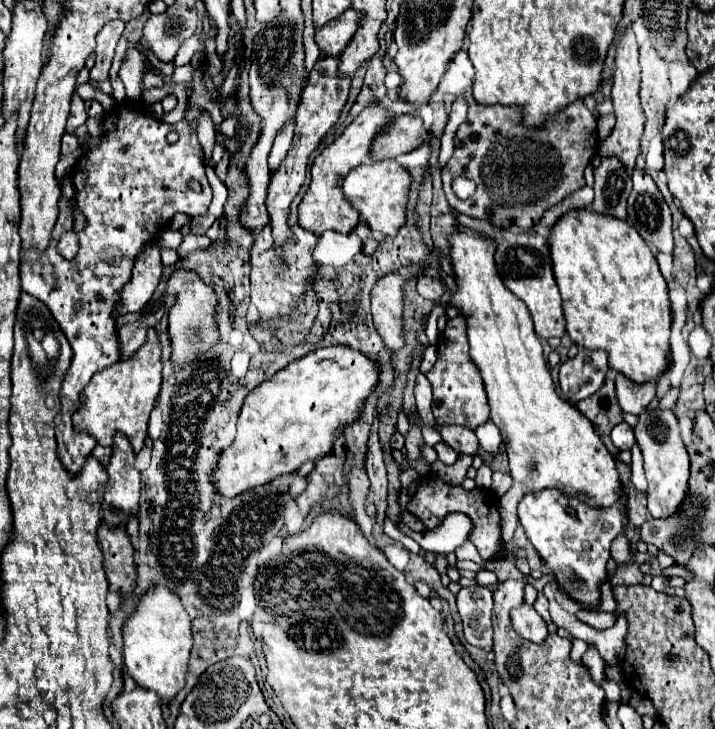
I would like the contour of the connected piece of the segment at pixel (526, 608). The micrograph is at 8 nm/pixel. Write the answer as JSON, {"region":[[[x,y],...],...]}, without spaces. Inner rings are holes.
{"region":[[[521,605],[511,609],[511,623],[513,629],[527,641],[541,643],[547,637],[547,625],[541,615],[531,605]]]}

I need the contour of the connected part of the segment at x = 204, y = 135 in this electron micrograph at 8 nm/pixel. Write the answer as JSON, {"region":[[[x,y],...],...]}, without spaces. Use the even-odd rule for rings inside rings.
{"region":[[[207,111],[201,113],[201,117],[197,119],[197,139],[201,141],[201,147],[205,151],[205,157],[211,157],[211,149],[215,145],[215,125],[209,117]]]}

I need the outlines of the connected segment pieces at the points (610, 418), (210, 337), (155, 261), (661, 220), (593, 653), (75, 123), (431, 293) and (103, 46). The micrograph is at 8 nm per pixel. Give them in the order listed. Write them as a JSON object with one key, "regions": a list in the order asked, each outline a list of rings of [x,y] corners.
{"regions":[[[[605,381],[601,391],[593,393],[585,401],[577,403],[577,409],[597,427],[599,433],[609,435],[609,431],[621,423],[621,407],[615,397],[615,383]]],[[[177,269],[169,277],[167,293],[177,297],[175,305],[169,311],[169,337],[171,337],[171,349],[173,349],[173,363],[183,365],[183,363],[193,361],[193,357],[197,357],[197,355],[207,353],[209,349],[213,349],[219,343],[219,333],[213,323],[217,295],[211,287],[207,287],[197,277],[197,273],[185,271],[185,269]]],[[[157,243],[147,245],[133,267],[131,281],[121,291],[121,303],[117,305],[117,315],[139,311],[141,305],[145,305],[151,299],[163,273],[161,265],[163,263],[159,257],[159,245]]],[[[633,169],[633,191],[629,195],[629,223],[637,233],[661,253],[673,251],[671,235],[671,211],[659,193],[651,175],[641,169]]],[[[589,644],[588,650],[582,656],[582,663],[588,669],[593,681],[600,685],[605,678],[604,661],[593,645]]],[[[75,93],[73,99],[71,99],[71,115],[69,115],[69,121],[67,121],[67,131],[73,133],[79,125],[83,125],[87,121],[87,113],[85,113],[85,105],[83,105],[83,99]]],[[[421,275],[417,277],[417,293],[423,297],[423,299],[431,299],[431,301],[439,301],[441,295],[443,295],[443,283],[431,275]]],[[[109,21],[97,33],[97,49],[95,49],[95,67],[91,69],[91,83],[105,81],[109,77],[109,67],[115,55],[117,41],[125,28],[123,21]]]]}

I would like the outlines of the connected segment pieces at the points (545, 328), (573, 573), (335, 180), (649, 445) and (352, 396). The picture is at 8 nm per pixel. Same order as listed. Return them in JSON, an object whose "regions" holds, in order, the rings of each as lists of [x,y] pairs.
{"regions":[[[[457,213],[455,217],[459,221],[459,225],[465,231],[477,231],[477,233],[485,233],[491,239],[495,239],[497,243],[497,253],[495,253],[495,263],[499,269],[499,275],[505,283],[505,287],[509,291],[513,291],[531,311],[533,315],[533,323],[535,323],[535,333],[543,339],[549,337],[563,337],[565,335],[565,317],[563,317],[563,309],[561,309],[561,295],[553,277],[553,269],[551,269],[551,259],[549,259],[549,243],[545,237],[537,235],[537,233],[511,233],[511,231],[493,231],[493,227],[489,223],[471,219],[469,215]]],[[[541,489],[527,493],[527,497],[519,501],[517,517],[527,539],[533,543],[545,565],[549,565],[557,575],[557,583],[585,603],[585,607],[597,607],[599,585],[607,577],[611,543],[627,527],[627,493],[621,493],[617,505],[597,509],[585,505],[579,497],[567,497],[559,489]]],[[[377,103],[369,105],[365,111],[361,111],[359,117],[355,117],[355,121],[341,133],[341,137],[337,137],[331,145],[327,145],[321,151],[321,155],[315,159],[311,167],[311,185],[299,205],[299,223],[305,225],[305,231],[313,235],[321,235],[325,231],[347,235],[357,227],[359,213],[345,199],[341,191],[341,183],[353,167],[367,163],[371,159],[371,143],[375,135],[387,127],[389,121],[391,115],[383,107],[379,107]]],[[[643,409],[637,417],[639,423],[633,427],[633,433],[645,461],[645,475],[649,481],[649,489],[647,489],[649,513],[655,519],[669,517],[679,509],[679,503],[685,499],[687,481],[689,481],[689,455],[679,435],[679,423],[675,413],[669,409],[665,411]]],[[[347,345],[315,349],[309,355],[291,361],[285,369],[277,371],[271,379],[263,381],[245,397],[237,419],[235,439],[227,449],[221,451],[221,457],[215,463],[217,469],[213,469],[213,481],[219,493],[223,493],[223,497],[237,497],[247,489],[267,485],[269,481],[273,481],[273,477],[295,473],[303,463],[315,461],[317,457],[329,453],[335,439],[343,433],[343,429],[359,419],[363,403],[375,387],[377,387],[375,363],[367,355]]]]}

